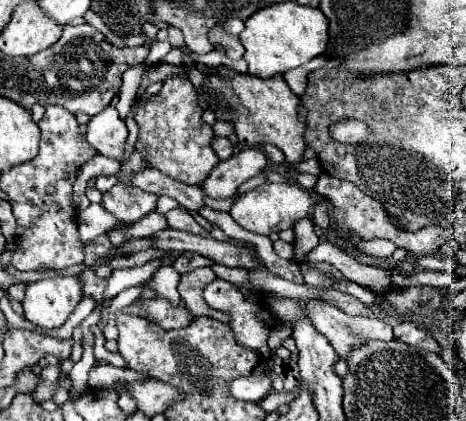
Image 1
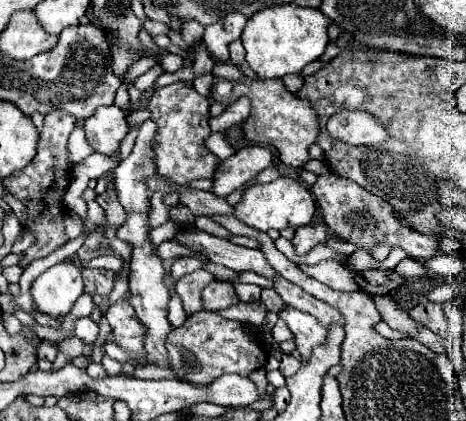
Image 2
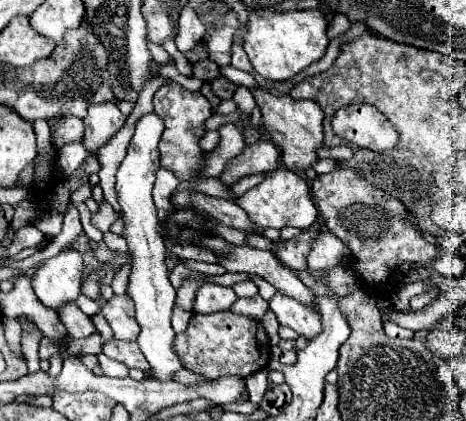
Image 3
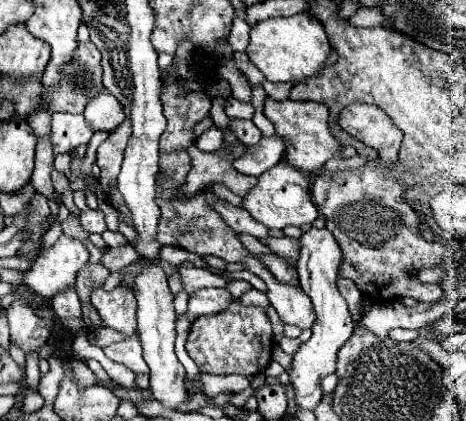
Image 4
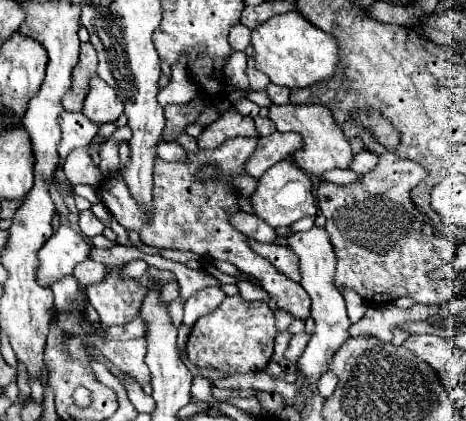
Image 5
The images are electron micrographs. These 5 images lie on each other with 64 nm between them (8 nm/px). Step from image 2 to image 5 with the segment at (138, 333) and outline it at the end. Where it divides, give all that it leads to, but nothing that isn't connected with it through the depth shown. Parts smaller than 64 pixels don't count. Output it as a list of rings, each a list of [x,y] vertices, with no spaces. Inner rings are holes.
[[[106,266],[106,276],[100,284],[88,286],[88,302],[100,314],[100,322],[106,326],[126,324],[134,320],[140,312],[140,304],[148,294],[148,288],[134,278],[120,276],[126,268],[122,266]]]

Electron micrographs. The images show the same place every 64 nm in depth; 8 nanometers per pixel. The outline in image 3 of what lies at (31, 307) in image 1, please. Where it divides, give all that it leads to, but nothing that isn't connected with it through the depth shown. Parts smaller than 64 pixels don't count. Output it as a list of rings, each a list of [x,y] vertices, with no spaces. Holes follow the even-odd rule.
[[[76,248],[60,250],[56,256],[44,260],[30,278],[38,300],[54,310],[70,300],[76,300],[84,274],[82,262],[84,254]]]

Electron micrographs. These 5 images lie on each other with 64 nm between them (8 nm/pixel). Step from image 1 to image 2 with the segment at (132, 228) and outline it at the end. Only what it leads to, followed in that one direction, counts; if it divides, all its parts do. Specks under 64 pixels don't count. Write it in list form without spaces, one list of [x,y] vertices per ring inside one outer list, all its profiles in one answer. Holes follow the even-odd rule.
[[[156,192],[152,196],[156,196],[156,200],[154,200],[152,212],[150,212],[150,226],[156,228],[156,226],[160,226],[160,224],[164,224],[164,222],[170,220],[170,208],[164,204],[166,192]]]

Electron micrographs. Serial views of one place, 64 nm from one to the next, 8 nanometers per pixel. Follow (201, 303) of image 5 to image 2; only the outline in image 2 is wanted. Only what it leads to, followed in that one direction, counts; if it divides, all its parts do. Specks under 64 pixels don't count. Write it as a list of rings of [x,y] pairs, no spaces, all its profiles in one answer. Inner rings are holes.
[[[212,280],[204,290],[202,290],[202,304],[204,310],[224,310],[232,304],[238,302],[238,296],[234,292],[234,286],[230,282],[222,280]]]

